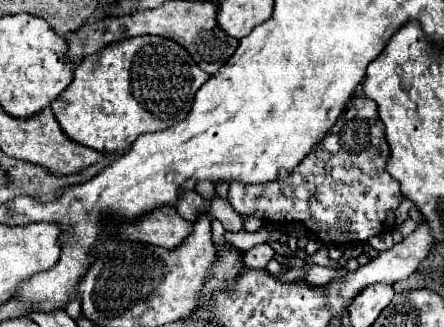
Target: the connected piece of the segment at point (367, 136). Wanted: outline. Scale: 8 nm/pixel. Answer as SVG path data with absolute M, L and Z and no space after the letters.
M362 92L354 94L348 108L340 114L336 124L324 136L320 144L290 172L282 170L274 182L268 184L240 184L230 182L228 202L234 206L238 214L258 216L266 226L290 226L302 224L308 228L310 236L320 242L330 244L352 244L364 242L370 236L392 232L394 230L394 210L404 200L400 192L400 184L388 174L386 162L390 156L390 148L384 136L384 126L380 124L376 102L368 100Z

